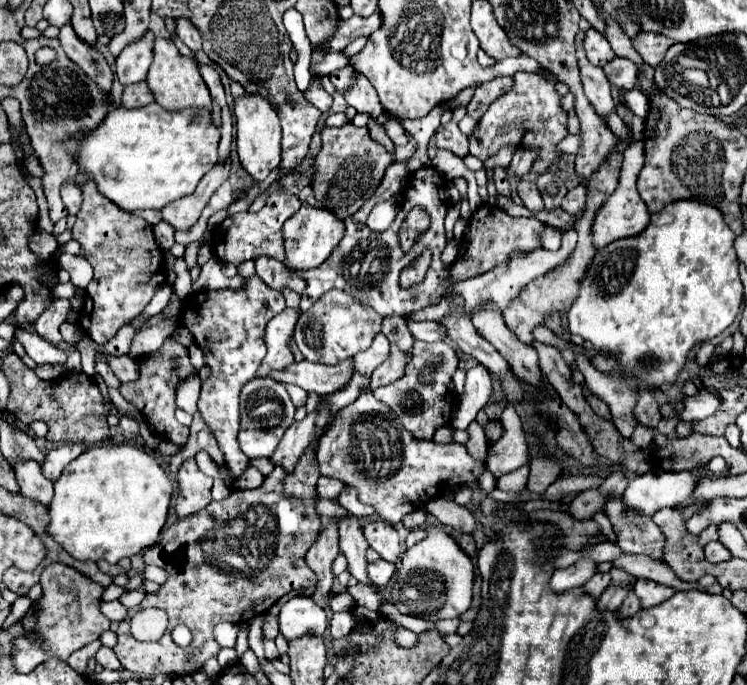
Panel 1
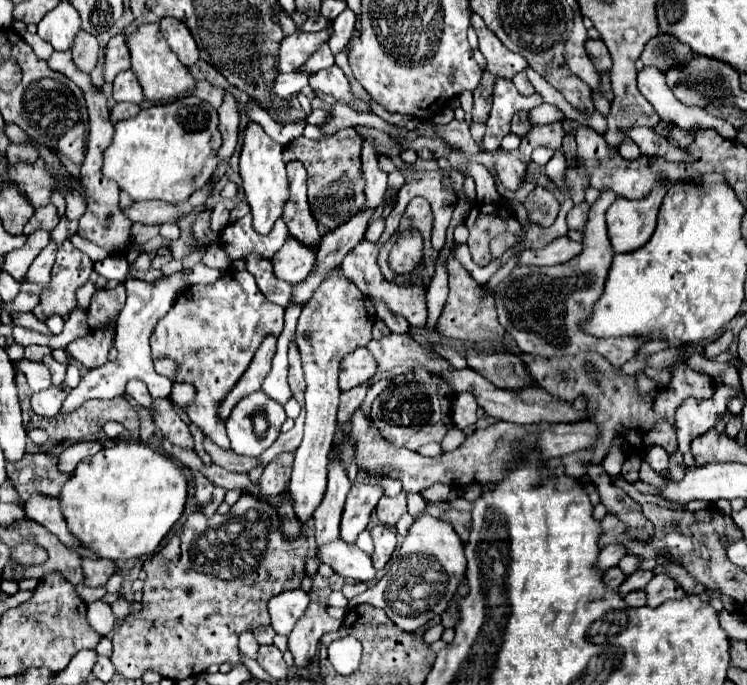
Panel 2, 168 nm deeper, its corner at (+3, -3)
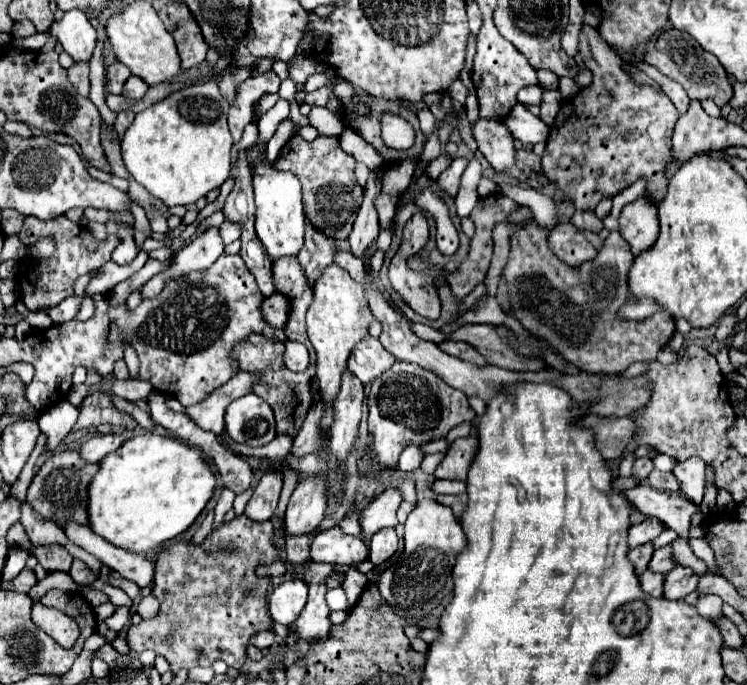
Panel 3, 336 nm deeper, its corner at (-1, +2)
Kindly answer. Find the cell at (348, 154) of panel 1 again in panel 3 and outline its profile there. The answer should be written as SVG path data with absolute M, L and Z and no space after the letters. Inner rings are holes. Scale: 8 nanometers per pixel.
M294 137L282 147L274 167L280 171L290 171L300 179L306 219L314 229L336 241L350 235L354 217L362 203L362 189L354 181L354 157L340 149L338 137L316 137L310 143Z

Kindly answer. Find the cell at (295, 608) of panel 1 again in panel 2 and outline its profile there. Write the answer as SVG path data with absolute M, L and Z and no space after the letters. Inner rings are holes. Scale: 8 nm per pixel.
M290 590L290 592L282 592L282 594L274 596L268 602L272 628L278 634L288 636L292 632L294 624L304 616L308 604L310 604L310 596L304 590Z

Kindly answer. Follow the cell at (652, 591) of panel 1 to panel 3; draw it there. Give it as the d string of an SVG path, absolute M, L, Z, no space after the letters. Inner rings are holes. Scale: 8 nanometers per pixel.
M674 567L670 573L666 573L664 581L664 597L666 599L684 599L688 593L696 591L698 587L698 575L690 567Z

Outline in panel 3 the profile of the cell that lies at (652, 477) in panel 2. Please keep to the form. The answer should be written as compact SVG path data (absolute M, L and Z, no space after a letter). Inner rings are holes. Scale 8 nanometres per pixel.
M654 469L648 477L648 483L654 487L654 489L660 489L660 491L678 491L680 485L676 481L676 477L672 473L662 473L658 469Z

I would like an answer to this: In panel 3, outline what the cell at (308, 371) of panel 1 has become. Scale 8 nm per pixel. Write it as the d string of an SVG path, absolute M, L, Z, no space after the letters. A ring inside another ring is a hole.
M366 335L360 343L354 345L350 359L348 359L348 369L362 383L372 383L378 375L388 371L394 365L394 361L396 357L388 353L378 339Z

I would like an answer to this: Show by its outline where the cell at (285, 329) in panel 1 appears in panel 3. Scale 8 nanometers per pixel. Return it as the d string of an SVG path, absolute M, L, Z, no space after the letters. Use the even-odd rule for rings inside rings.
M236 373L228 383L220 385L218 389L214 389L204 401L200 401L198 405L190 405L184 409L184 413L204 431L212 431L212 433L220 433L224 429L224 411L226 407L246 395L250 389L250 385L256 381L254 375L250 373Z

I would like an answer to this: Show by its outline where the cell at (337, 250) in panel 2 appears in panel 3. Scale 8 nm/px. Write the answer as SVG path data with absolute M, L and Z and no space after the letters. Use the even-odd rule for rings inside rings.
M278 293L266 297L262 301L262 317L270 327L282 329L286 325L286 299Z

